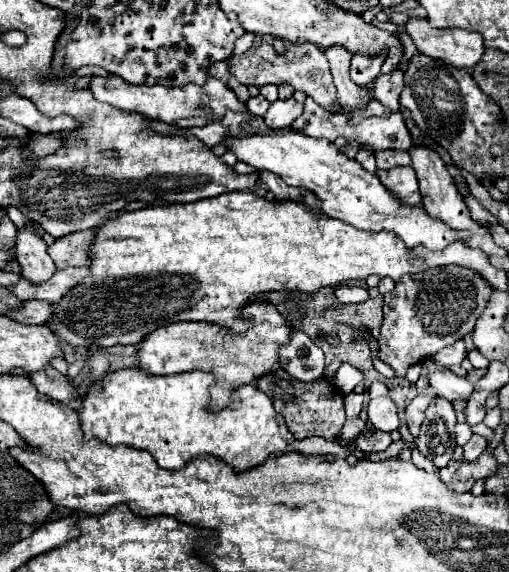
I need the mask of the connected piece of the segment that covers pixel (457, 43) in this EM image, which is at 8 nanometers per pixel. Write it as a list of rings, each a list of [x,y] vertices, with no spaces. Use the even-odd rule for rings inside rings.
[[[411,16],[405,32],[425,56],[439,58],[455,68],[475,68],[485,52],[483,38],[471,30],[435,30],[427,18]]]

